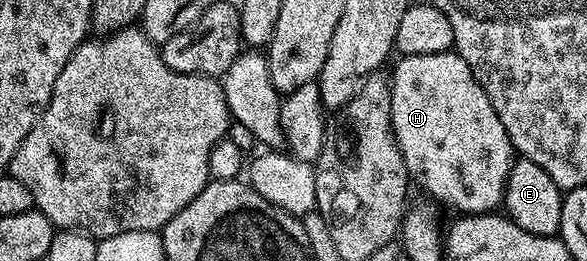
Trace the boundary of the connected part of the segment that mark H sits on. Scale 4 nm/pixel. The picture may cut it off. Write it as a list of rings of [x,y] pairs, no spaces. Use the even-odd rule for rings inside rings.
[[[456,51],[448,53],[432,53],[431,55],[411,55],[410,57],[402,56],[401,62],[394,67],[391,72],[389,90],[391,91],[391,123],[393,124],[393,134],[397,140],[399,151],[403,155],[403,163],[407,167],[410,178],[417,181],[426,189],[428,196],[435,201],[444,205],[450,205],[456,212],[461,215],[480,215],[482,213],[493,213],[494,210],[504,202],[505,184],[509,178],[509,172],[515,160],[515,150],[507,131],[503,131],[503,123],[499,123],[499,115],[495,115],[495,107],[491,107],[491,99],[483,91],[483,87],[475,79],[471,67]]]

